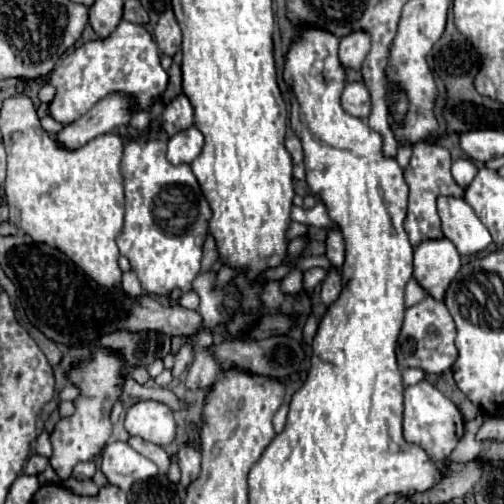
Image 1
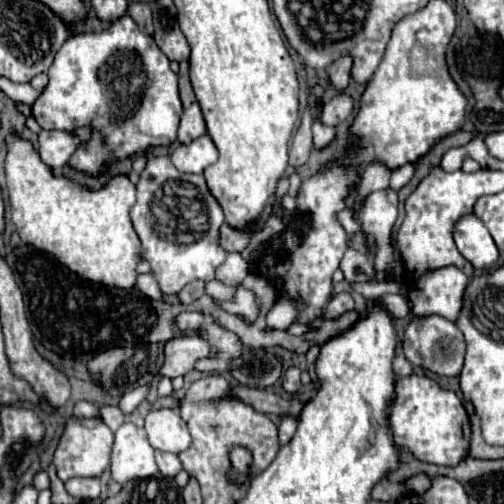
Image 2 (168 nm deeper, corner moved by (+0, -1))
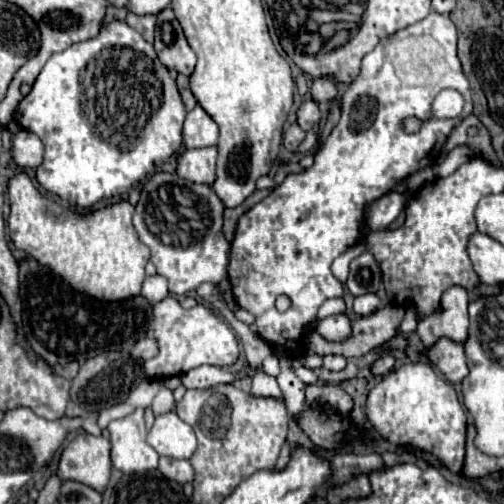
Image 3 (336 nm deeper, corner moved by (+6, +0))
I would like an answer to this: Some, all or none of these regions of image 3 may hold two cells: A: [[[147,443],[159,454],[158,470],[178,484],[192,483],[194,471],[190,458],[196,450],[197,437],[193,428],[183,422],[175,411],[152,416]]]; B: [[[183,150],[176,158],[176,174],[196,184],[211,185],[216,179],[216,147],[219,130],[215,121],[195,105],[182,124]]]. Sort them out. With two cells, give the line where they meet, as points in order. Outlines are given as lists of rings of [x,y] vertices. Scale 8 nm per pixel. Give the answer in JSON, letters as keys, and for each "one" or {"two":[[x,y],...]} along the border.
{"A":{"two":[[160,457],[164,455],[187,459]]},"B":{"two":[[215,146],[199,147],[183,148]]}}

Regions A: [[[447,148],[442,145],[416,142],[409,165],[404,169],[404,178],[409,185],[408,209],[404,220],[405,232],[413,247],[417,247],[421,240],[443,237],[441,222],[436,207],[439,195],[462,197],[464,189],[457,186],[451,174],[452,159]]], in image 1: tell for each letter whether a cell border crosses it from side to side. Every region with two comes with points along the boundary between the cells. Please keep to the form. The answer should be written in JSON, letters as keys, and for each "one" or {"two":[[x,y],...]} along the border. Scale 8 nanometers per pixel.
{"A":"one"}

